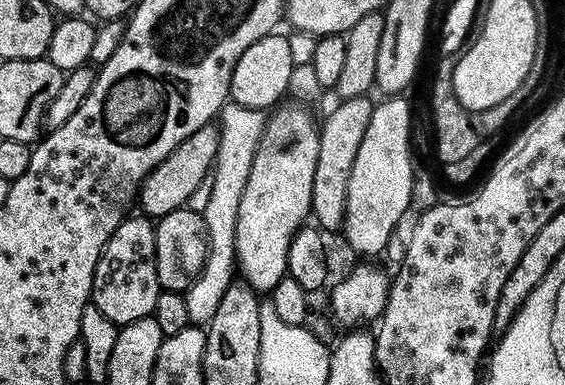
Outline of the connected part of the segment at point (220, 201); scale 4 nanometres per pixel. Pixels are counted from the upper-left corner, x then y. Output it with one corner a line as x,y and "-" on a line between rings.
229,102
219,113
220,120
221,137
217,147
217,163
211,173
211,183
208,185
209,197
205,200
205,208
203,207
205,225
209,231
209,257
199,279
191,285
188,292
184,293
187,314
190,321
197,326
208,325
209,320
215,318
215,310
219,310
223,294
227,294
229,285
234,283
237,264
235,230
239,214
239,198
243,198
243,190
251,174
251,162
257,153
261,136
265,133
267,116
264,111
256,108

